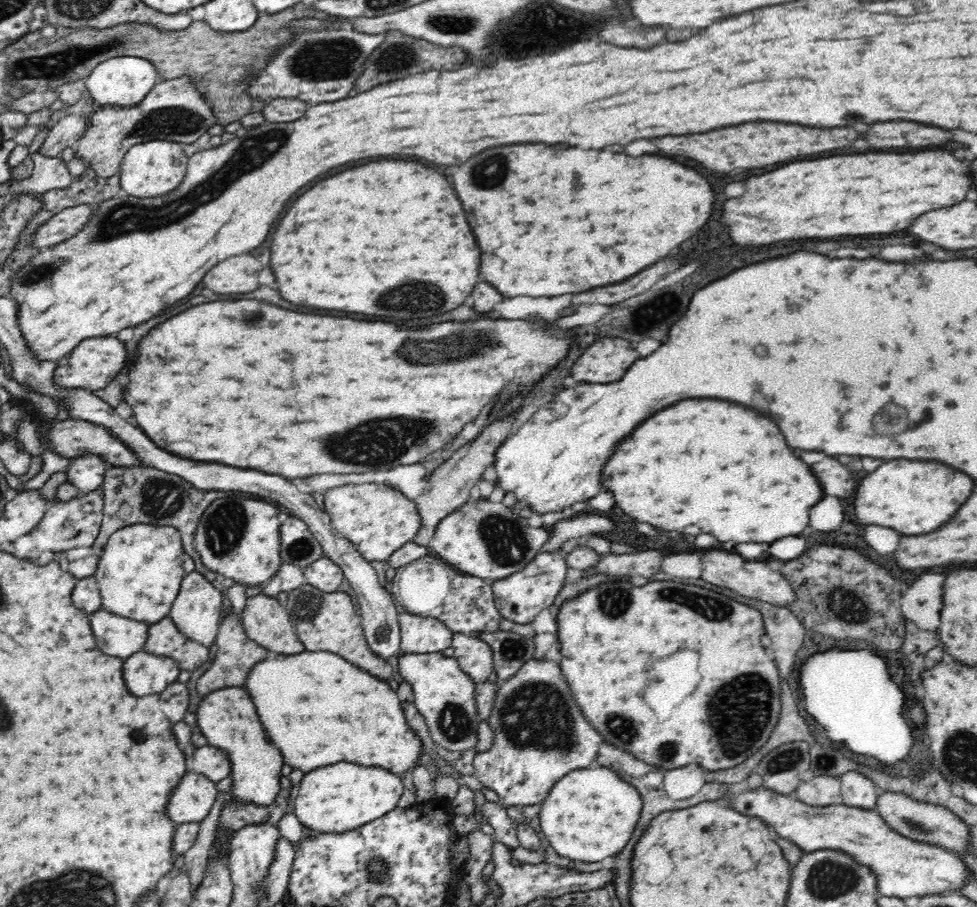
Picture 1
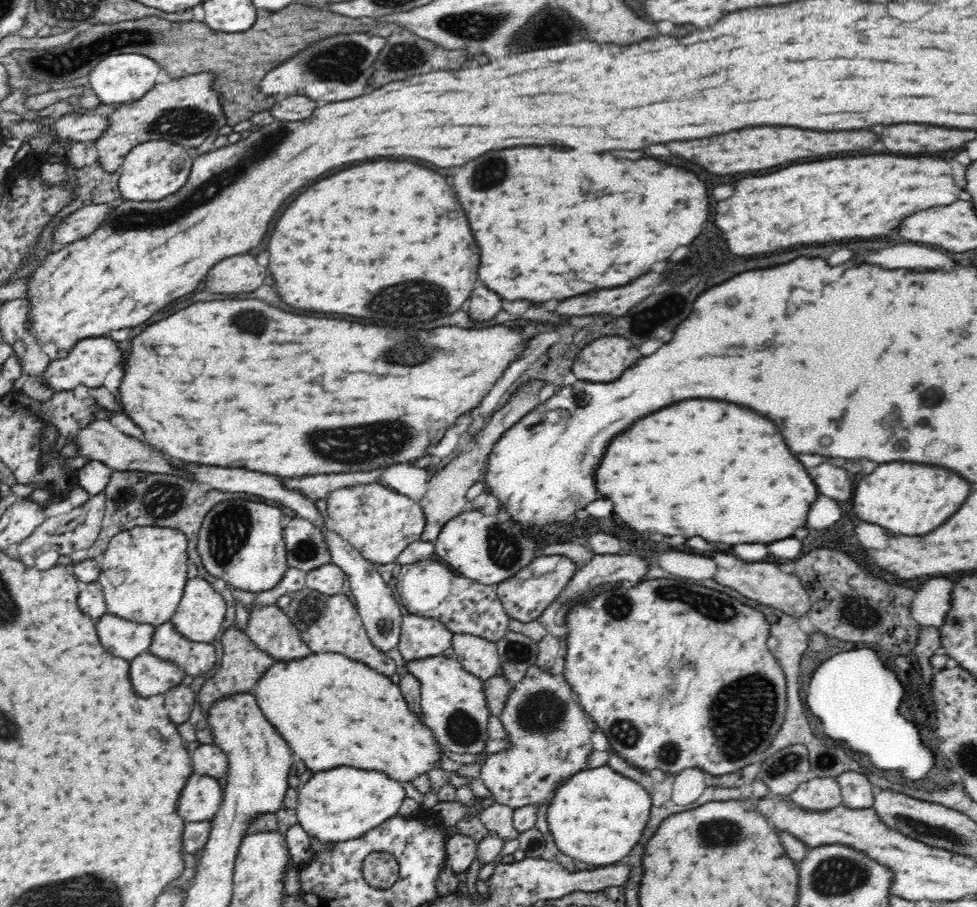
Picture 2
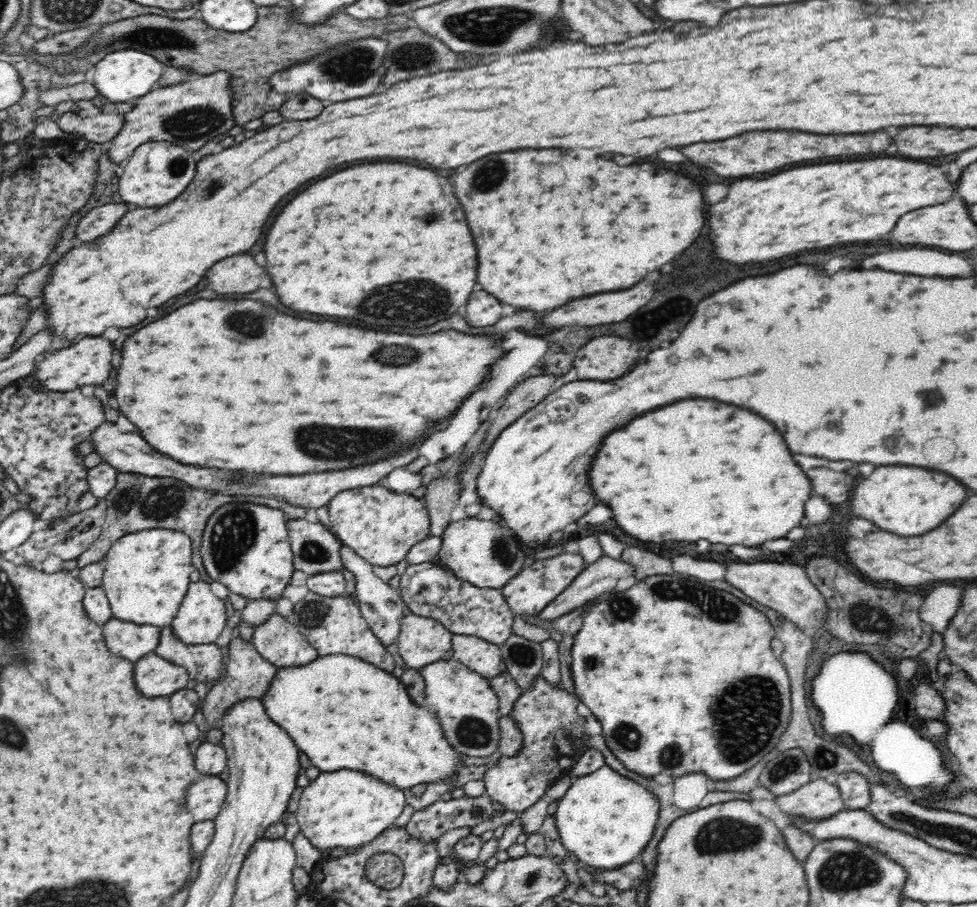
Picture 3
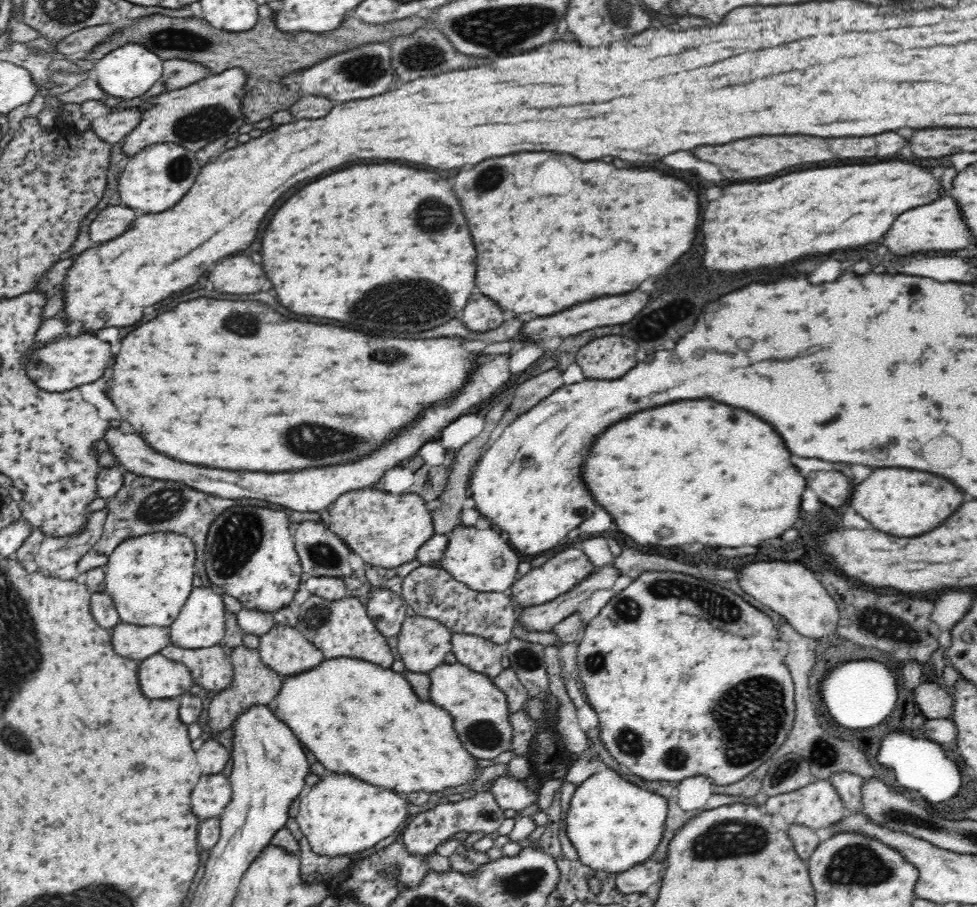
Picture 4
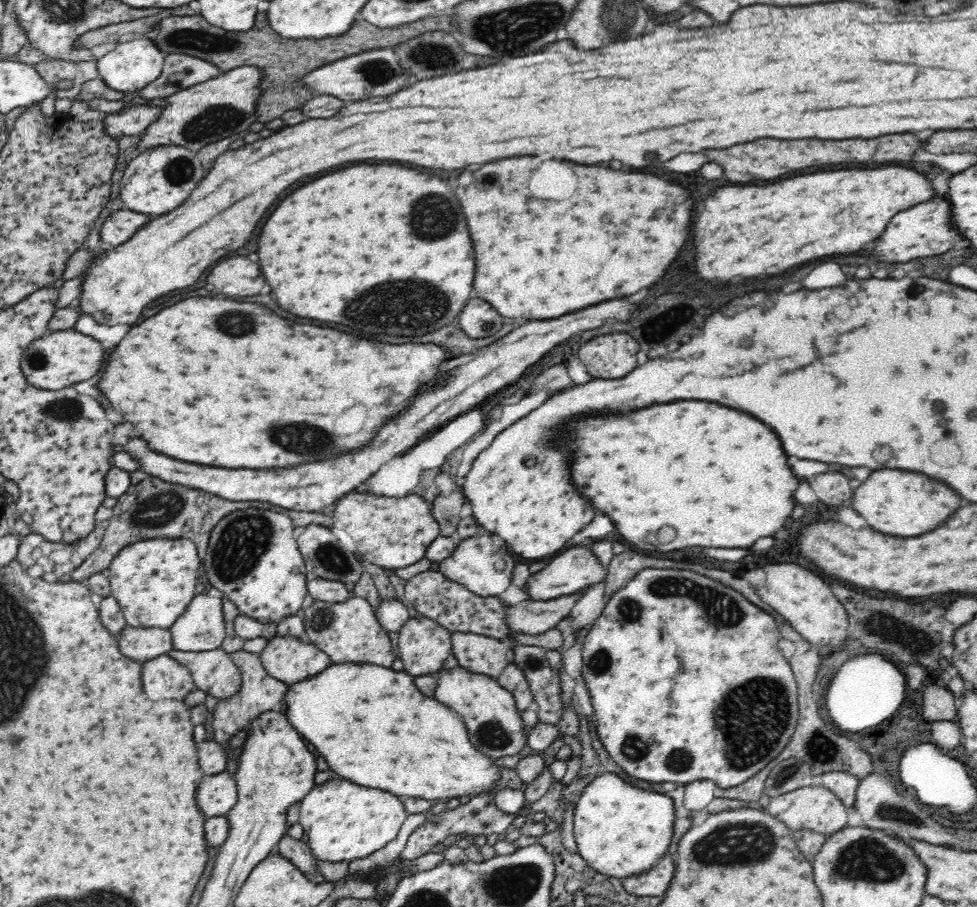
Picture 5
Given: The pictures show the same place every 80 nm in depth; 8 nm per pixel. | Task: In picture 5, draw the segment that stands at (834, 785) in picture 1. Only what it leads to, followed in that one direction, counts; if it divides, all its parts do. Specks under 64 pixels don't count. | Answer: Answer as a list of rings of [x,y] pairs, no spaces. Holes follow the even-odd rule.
[[[820,784],[808,785],[780,796],[771,797],[769,805],[764,808],[764,811],[776,817],[776,820],[783,822],[791,831],[808,829],[818,833],[833,834],[846,826],[847,809],[847,806],[844,806],[834,792]]]

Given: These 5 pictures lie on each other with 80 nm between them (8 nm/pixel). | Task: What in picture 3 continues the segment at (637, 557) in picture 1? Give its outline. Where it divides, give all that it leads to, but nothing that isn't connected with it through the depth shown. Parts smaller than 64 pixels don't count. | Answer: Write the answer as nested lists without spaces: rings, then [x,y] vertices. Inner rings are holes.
[[[599,556],[594,562],[586,564],[570,586],[540,612],[540,618],[552,622],[603,593],[612,592],[619,580],[635,577],[635,568],[630,566],[621,558]]]

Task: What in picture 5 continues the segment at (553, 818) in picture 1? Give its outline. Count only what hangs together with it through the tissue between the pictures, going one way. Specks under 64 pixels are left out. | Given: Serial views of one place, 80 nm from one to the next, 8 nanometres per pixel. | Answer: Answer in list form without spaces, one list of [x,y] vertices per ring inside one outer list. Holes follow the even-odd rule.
[[[606,771],[582,788],[573,815],[579,856],[594,870],[619,879],[650,870],[668,850],[672,838],[672,799],[634,787],[614,772]]]

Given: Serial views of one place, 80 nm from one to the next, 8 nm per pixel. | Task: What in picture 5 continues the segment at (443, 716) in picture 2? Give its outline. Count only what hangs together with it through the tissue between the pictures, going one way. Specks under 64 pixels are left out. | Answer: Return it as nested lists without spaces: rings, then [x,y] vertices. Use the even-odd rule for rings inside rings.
[[[460,665],[450,669],[442,668],[435,676],[436,690],[432,698],[436,698],[460,716],[466,726],[468,740],[476,751],[495,759],[518,754],[526,746],[524,726],[520,721],[520,711],[516,709],[514,697],[496,679],[470,672]]]

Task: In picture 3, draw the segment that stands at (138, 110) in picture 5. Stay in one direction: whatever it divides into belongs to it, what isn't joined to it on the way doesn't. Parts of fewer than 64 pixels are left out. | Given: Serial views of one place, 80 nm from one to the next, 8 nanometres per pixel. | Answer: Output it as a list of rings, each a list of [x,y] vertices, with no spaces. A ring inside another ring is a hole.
[[[66,112],[58,118],[58,127],[73,140],[82,138],[88,142],[106,142],[112,140],[124,127],[122,114],[102,114],[84,118],[77,112]]]

